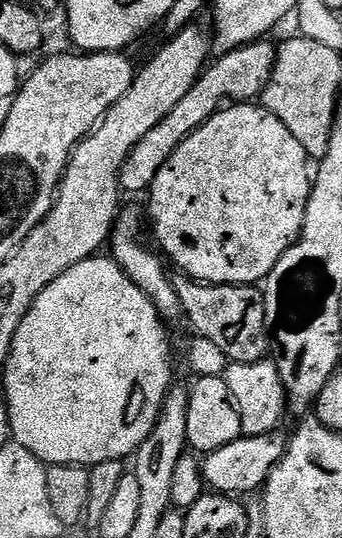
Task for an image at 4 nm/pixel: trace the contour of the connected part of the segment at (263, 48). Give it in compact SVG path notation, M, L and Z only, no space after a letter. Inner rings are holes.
M263 39L258 40L255 44L236 48L218 55L206 67L205 71L201 73L201 77L195 82L195 86L191 86L189 93L177 103L175 110L171 110L171 114L167 114L167 118L163 118L163 122L159 122L159 126L155 126L155 130L151 130L146 137L141 138L131 150L121 171L122 193L148 193L149 188L155 182L155 174L159 174L159 170L163 170L163 166L167 166L167 158L171 158L171 154L175 154L177 147L192 132L199 130L199 126L207 123L221 109L234 104L247 104L260 97L269 84L273 67L277 61L277 48L269 43L268 39Z

